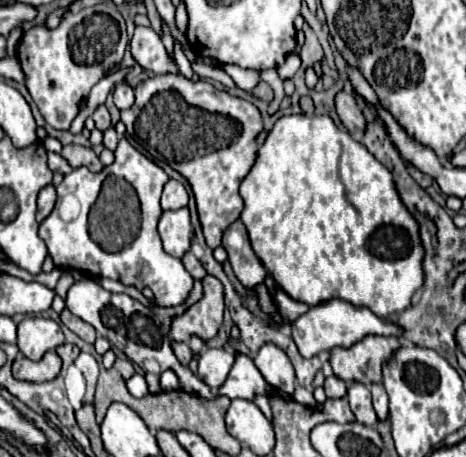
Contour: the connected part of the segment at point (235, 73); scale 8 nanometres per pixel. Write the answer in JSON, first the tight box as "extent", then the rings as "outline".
{"extent":[220,64,258,90],"outline":[[[220,64],[220,68],[224,68],[226,74],[232,76],[232,80],[238,84],[238,88],[242,90],[252,90],[258,84],[258,72],[256,70],[242,70],[236,64]]]}

